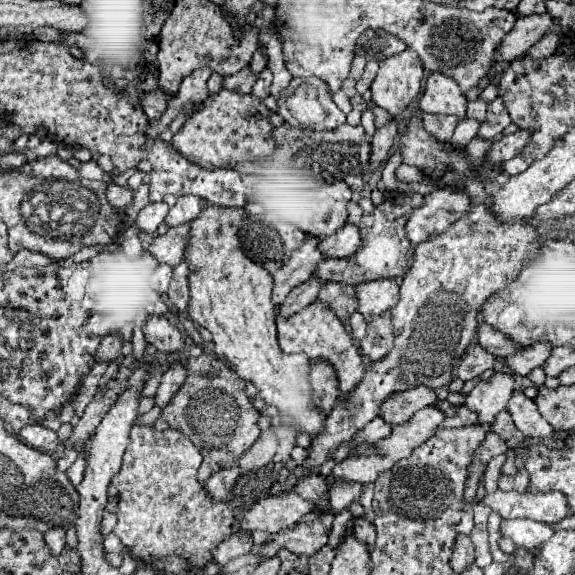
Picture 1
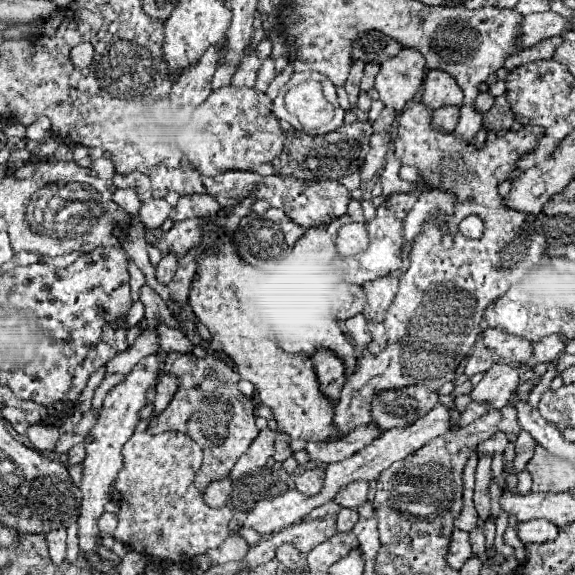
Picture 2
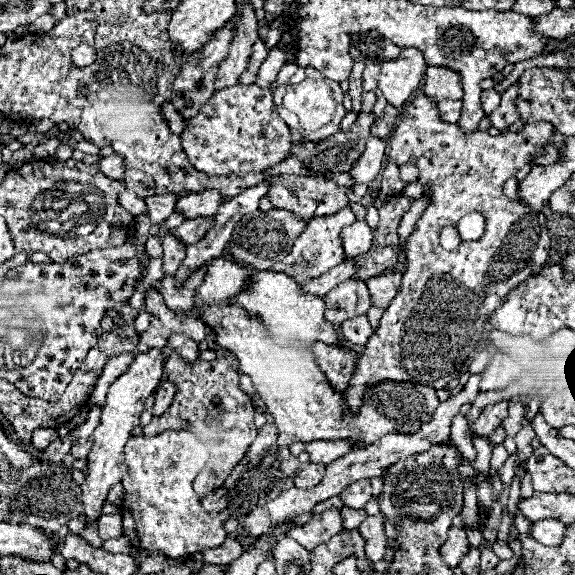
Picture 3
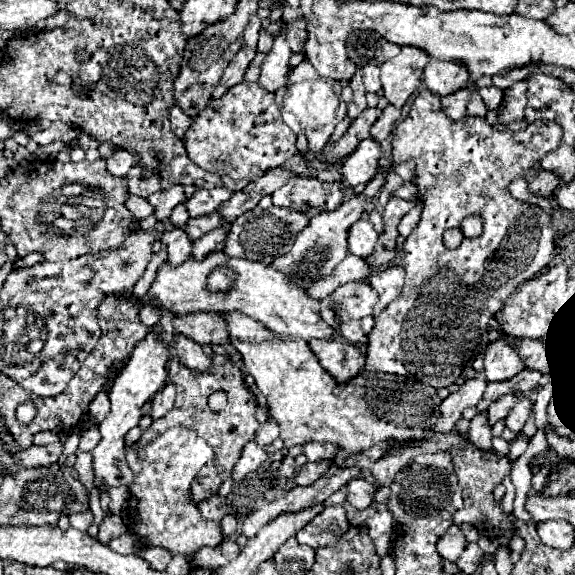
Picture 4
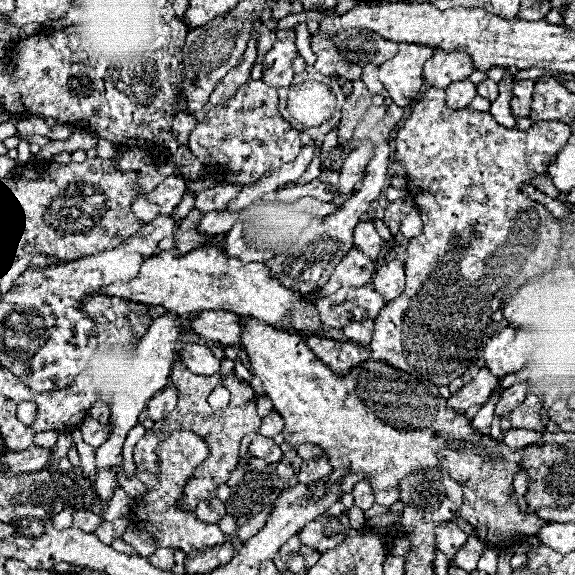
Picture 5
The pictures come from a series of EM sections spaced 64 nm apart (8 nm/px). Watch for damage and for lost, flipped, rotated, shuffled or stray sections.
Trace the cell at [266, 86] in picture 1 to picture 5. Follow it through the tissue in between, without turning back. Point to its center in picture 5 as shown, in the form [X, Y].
[279, 70]

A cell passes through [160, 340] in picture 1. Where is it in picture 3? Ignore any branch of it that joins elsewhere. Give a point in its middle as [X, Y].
[182, 345]

